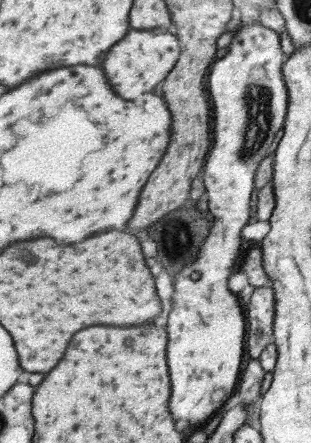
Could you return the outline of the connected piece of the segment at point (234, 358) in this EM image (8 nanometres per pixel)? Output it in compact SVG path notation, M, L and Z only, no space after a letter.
M258 20L237 29L228 52L223 58L216 58L211 64L206 85L210 91L213 104L212 146L207 155L208 163L204 171L204 184L208 193L209 212L214 216L211 231L202 243L197 259L175 276L174 302L168 316L168 368L170 368L170 414L176 422L186 422L188 427L206 426L219 408L236 391L236 382L244 356L244 336L246 324L239 296L228 289L228 279L232 274L236 258L240 256L242 244L241 230L251 222L250 200L255 188L255 174L260 161L272 146L276 134L285 123L288 104L288 88L283 79L282 65L284 52L280 47L280 35L271 28L266 28Z

